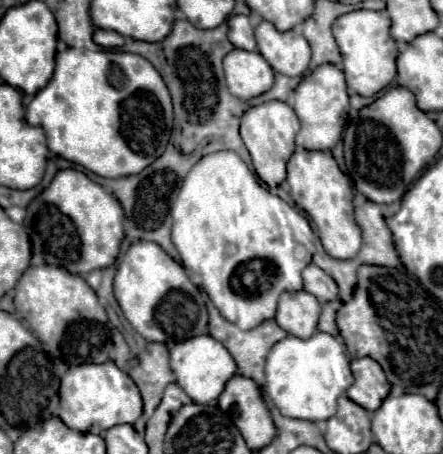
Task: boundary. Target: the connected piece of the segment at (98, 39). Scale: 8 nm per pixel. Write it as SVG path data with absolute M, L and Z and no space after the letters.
M97 30L95 36L93 36L93 40L95 40L95 44L99 44L99 46L103 46L103 48L109 48L109 50L121 48L121 46L125 44L125 38L123 38L121 34L117 34L117 32L107 32L107 30Z

